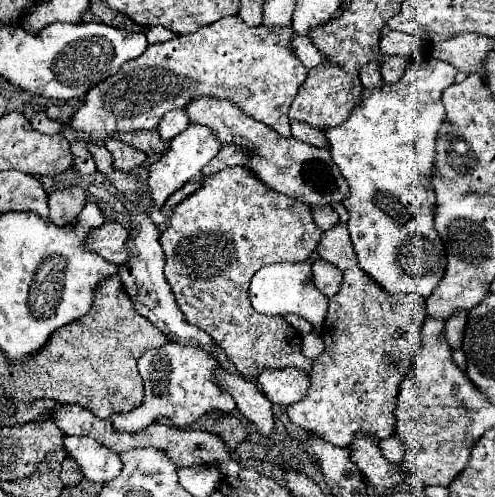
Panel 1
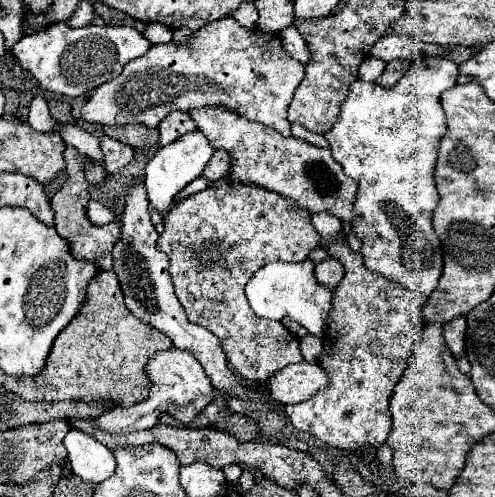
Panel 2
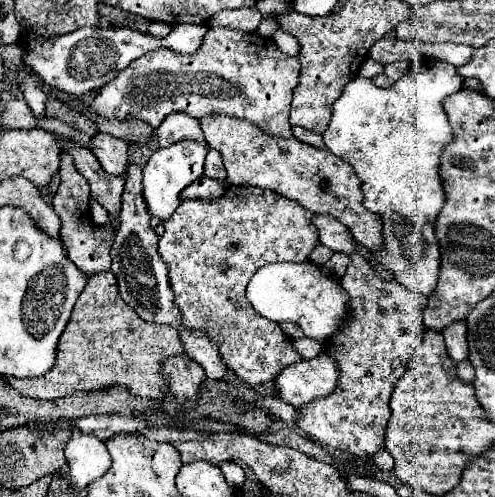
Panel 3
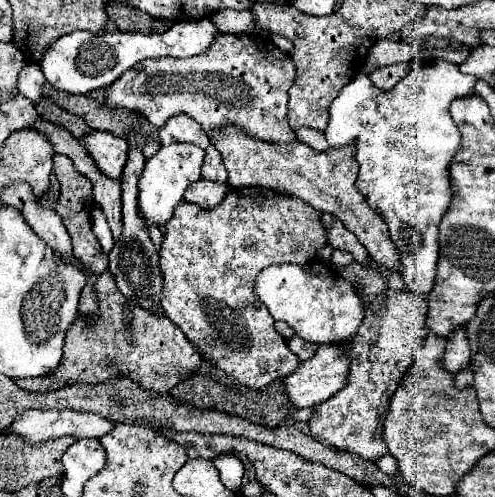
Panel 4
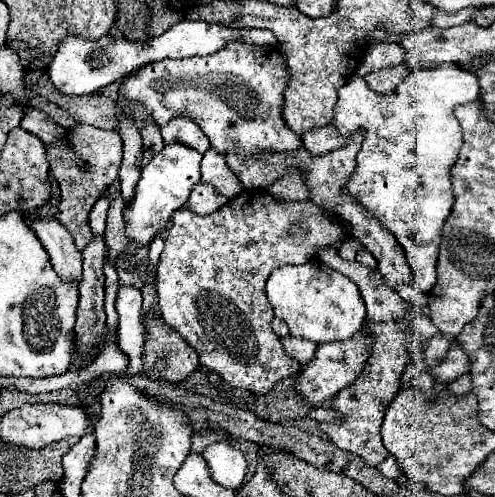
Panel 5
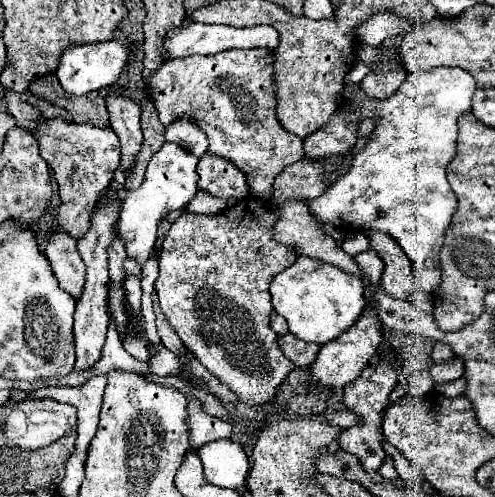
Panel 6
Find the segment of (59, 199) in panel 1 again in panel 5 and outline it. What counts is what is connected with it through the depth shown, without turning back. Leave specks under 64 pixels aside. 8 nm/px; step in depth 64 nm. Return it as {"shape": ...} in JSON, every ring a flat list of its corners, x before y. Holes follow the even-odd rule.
{"shape":[[76,126,66,130,66,136,46,146,46,158,52,170,52,176,60,184,60,206,56,212,56,220,66,226,66,230,74,236,78,250,82,250,92,238,92,230,88,224,88,214,100,192,104,192,116,178,122,160,122,138,116,130,100,130,94,126]]}

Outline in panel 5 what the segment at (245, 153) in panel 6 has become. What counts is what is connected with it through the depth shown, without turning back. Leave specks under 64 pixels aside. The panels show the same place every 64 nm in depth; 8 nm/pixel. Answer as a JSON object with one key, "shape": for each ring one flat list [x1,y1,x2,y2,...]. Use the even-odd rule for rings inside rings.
{"shape":[[228,44,212,56,194,56,184,60,160,60,136,70,124,84,122,92,130,100,144,104,158,126,166,126,176,116,194,120,210,140,210,146,220,154,236,156,260,156,266,152,296,152,302,146,302,138,286,128,282,120,282,92,286,86,286,66,278,48]]}

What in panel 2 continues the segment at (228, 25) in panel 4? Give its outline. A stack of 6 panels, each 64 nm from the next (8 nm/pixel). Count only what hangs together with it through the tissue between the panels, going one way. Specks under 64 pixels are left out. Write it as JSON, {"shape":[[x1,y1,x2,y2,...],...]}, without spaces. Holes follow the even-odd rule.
{"shape":[[244,2,244,4,238,8,238,12,230,14,230,16,226,16,226,18,238,20,238,24,244,26,244,28,248,28,248,30,254,30,256,24,258,24,258,12,256,12,256,8,254,8,252,2]]}

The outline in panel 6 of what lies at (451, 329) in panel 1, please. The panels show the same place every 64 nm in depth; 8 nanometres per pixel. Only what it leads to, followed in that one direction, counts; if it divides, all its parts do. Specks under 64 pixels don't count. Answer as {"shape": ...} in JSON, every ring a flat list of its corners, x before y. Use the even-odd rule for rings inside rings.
{"shape":[[460,358,452,360,452,362,444,362,444,364,434,364,432,366,432,380,434,384,446,384,452,382,456,378,460,378,464,374,464,364]]}

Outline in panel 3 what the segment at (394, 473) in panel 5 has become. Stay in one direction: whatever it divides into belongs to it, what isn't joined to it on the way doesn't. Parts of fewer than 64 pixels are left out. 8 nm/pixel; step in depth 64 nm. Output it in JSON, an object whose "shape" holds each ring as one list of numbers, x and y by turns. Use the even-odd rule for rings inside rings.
{"shape":[[388,450,378,452,378,454,374,456,374,464,376,464,380,470,384,470,384,472,390,472,390,470,394,468,394,460,392,460,392,456,390,456]]}

